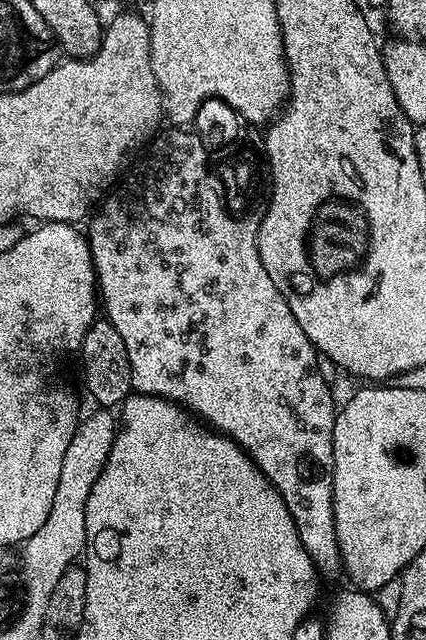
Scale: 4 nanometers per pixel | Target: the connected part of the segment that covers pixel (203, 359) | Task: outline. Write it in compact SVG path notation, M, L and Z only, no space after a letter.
M207 98L198 108L190 128L172 128L169 129L169 134L161 133L151 139L147 147L148 155L132 171L129 169L123 175L124 183L122 178L119 185L95 207L87 223L89 226L88 230L86 229L86 237L88 246L92 250L92 263L96 269L98 294L102 299L103 313L105 310L108 313L105 314L107 321L112 322L114 328L118 328L118 336L122 336L122 340L126 343L126 356L130 356L130 380L133 391L138 394L152 394L155 398L169 398L170 401L183 406L217 434L225 434L227 438L235 440L252 457L252 463L264 473L266 480L270 480L270 484L278 488L282 500L286 500L286 508L290 508L290 516L294 516L294 528L298 528L298 540L302 540L302 548L306 548L317 571L324 576L336 573L339 575L342 563L338 536L334 532L332 500L334 420L338 402L334 400L336 398L332 388L319 375L316 347L306 336L306 332L302 332L302 324L294 320L294 312L290 312L290 304L282 296L282 292L278 292L266 268L262 268L259 246L252 246L252 234L248 234L244 226L236 226L236 222L232 222L232 218L224 214L224 206L220 206L220 190L216 190L216 182L212 182L212 178L208 178L208 170L204 170L204 158L249 158L250 161L256 162L264 148L264 134L256 130L259 129L249 124L240 111L226 104L221 98Z

